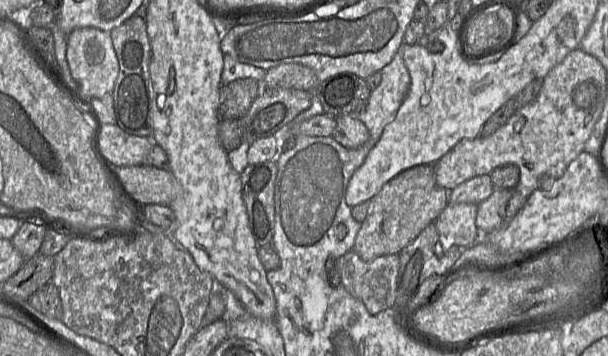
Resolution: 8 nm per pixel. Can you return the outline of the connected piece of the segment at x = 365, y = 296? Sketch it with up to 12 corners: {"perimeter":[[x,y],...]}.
{"perimeter":[[399,254],[336,261],[344,288],[375,315],[394,308]]}

